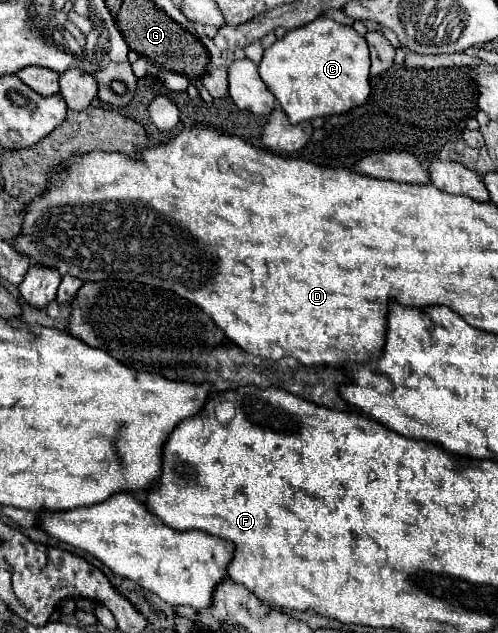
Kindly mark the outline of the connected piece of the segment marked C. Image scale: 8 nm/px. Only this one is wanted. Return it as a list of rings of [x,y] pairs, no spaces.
[[[317,18],[301,28],[289,30],[285,38],[277,40],[271,48],[265,50],[263,60],[259,64],[259,74],[265,82],[265,86],[273,92],[273,96],[279,100],[281,108],[285,110],[289,122],[299,124],[305,120],[311,120],[315,116],[331,116],[331,114],[343,114],[351,108],[357,108],[367,102],[371,86],[369,86],[369,46],[363,36],[359,36],[353,26],[339,24],[331,18]]]

